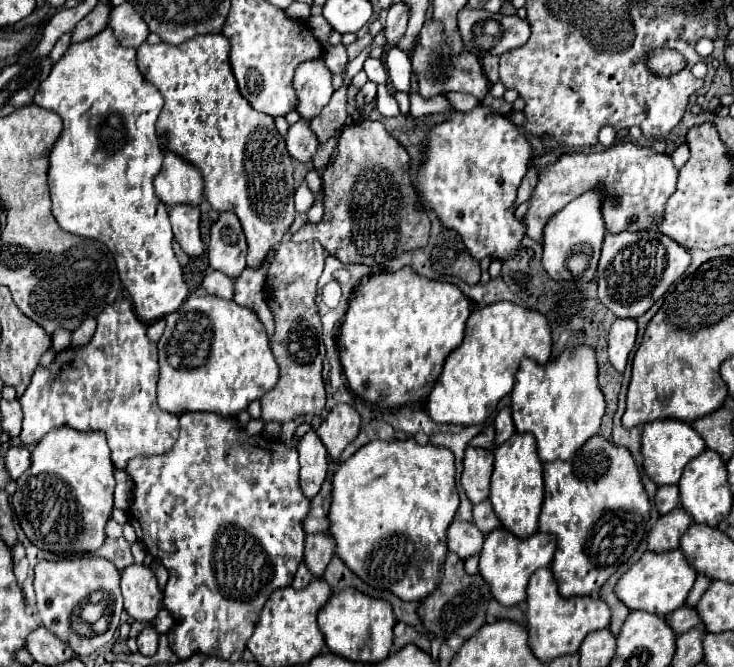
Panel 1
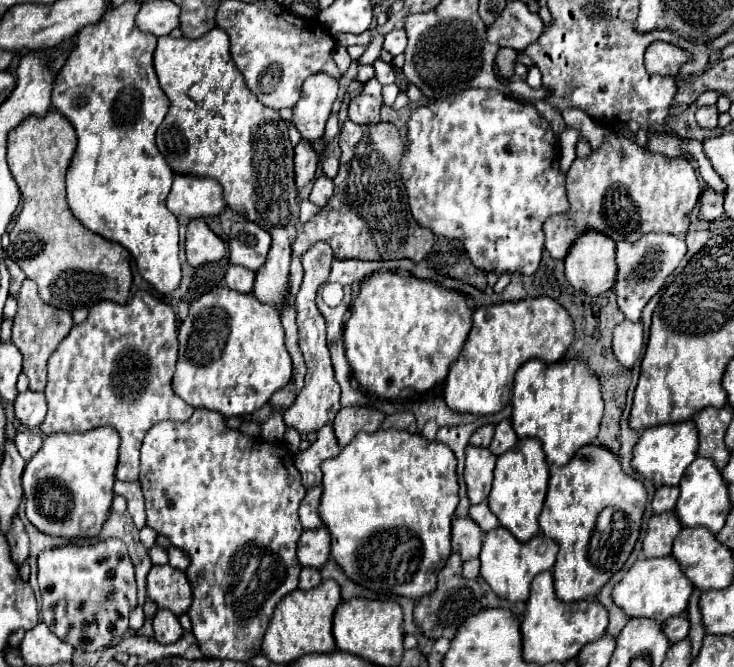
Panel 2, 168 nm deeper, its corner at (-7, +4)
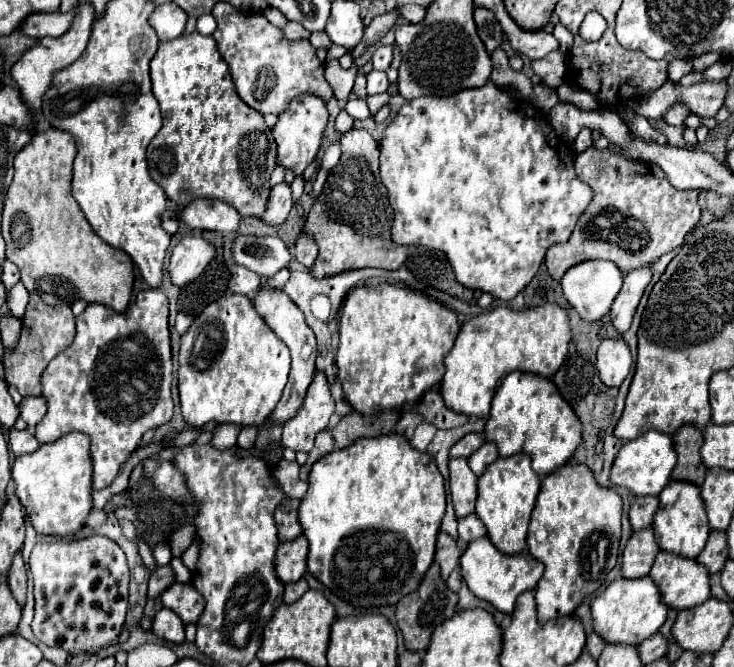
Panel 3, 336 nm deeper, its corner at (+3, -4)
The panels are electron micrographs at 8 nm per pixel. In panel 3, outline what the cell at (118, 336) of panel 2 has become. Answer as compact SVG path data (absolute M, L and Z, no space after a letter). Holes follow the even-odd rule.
M146 290L140 292L136 296L136 302L132 306L128 306L124 312L114 312L102 304L88 304L86 310L76 318L76 338L70 344L70 348L66 348L64 352L60 352L44 370L42 374L42 398L46 398L48 404L48 412L46 416L36 424L34 428L34 436L38 438L40 444L50 444L56 442L58 438L70 434L70 432L84 432L90 436L92 442L92 460L94 460L94 490L106 488L114 482L114 478L118 476L120 468L126 464L126 460L130 458L132 450L136 448L136 444L140 442L142 434L148 430L156 430L162 424L170 422L172 414L174 414L174 402L172 402L172 394L170 394L170 386L172 386L172 354L170 354L170 334L168 334L168 300L160 290Z

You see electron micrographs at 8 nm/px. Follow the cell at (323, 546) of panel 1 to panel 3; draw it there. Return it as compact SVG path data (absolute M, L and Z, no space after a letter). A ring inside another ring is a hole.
M298 536L296 540L282 542L276 556L276 572L278 578L288 584L304 578L308 566L308 540L304 536Z

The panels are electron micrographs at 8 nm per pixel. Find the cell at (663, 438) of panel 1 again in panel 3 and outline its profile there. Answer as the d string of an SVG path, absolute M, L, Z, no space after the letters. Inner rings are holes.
M650 430L644 432L644 436L638 436L636 440L630 440L620 448L610 472L610 480L618 486L628 488L636 496L658 496L670 482L674 466L676 466L676 452L672 436L658 430Z

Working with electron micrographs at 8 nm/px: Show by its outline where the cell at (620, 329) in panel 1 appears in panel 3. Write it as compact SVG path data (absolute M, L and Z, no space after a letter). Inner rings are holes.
M606 338L598 348L598 372L606 386L620 386L632 366L630 348L622 338Z

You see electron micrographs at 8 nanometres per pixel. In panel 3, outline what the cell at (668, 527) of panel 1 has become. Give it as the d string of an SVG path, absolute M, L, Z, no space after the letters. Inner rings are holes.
M642 528L634 532L622 554L622 576L624 578L642 578L648 576L654 556L660 552L654 538L654 528Z

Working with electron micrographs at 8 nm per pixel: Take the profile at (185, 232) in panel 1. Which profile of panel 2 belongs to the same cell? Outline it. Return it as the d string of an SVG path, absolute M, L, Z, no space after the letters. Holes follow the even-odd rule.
M192 220L186 228L186 260L192 268L218 262L226 256L226 244L206 226L204 220Z

